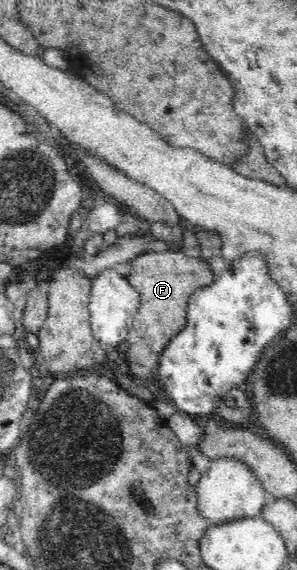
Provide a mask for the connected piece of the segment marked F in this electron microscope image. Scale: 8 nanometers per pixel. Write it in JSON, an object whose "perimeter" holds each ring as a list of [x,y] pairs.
{"perimeter":[[[168,249],[163,252],[145,251],[129,261],[131,269],[127,275],[127,281],[139,292],[140,305],[135,316],[133,325],[130,327],[125,341],[118,347],[122,357],[128,363],[130,377],[139,377],[144,380],[144,384],[150,381],[157,381],[159,370],[159,357],[167,349],[169,341],[186,326],[187,303],[197,289],[211,285],[215,281],[216,271],[201,257],[190,257],[185,251],[172,251]]]}

